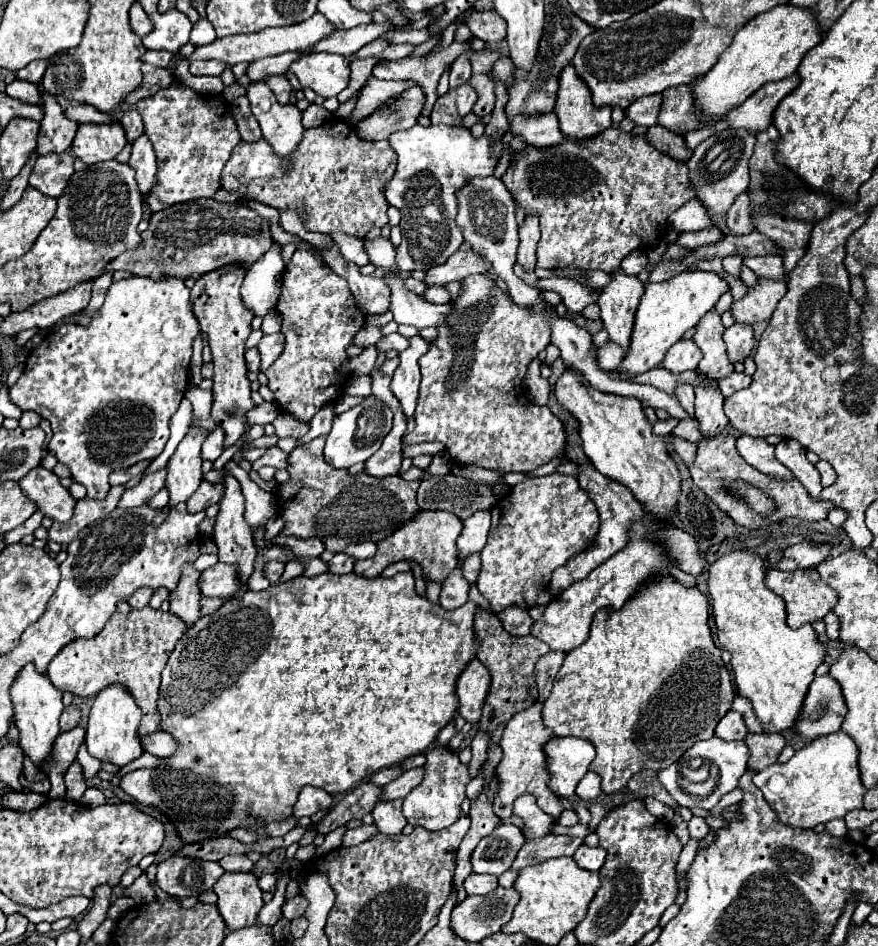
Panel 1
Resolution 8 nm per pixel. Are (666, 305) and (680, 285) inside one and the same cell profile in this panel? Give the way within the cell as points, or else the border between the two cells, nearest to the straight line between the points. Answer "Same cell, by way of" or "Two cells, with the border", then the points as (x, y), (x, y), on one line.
Same cell, by way of (672, 295)

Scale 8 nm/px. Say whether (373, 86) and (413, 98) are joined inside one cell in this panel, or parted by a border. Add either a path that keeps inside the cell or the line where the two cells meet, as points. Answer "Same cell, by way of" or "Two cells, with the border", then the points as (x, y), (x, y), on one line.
Two cells, with the border (395, 98), (395, 96), (402, 94), (405, 90), (408, 90), (409, 88), (412, 88), (413, 86), (417, 85)

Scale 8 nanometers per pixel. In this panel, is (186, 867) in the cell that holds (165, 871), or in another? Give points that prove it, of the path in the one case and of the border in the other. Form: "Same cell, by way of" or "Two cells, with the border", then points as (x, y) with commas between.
Same cell, by way of (175, 869)

